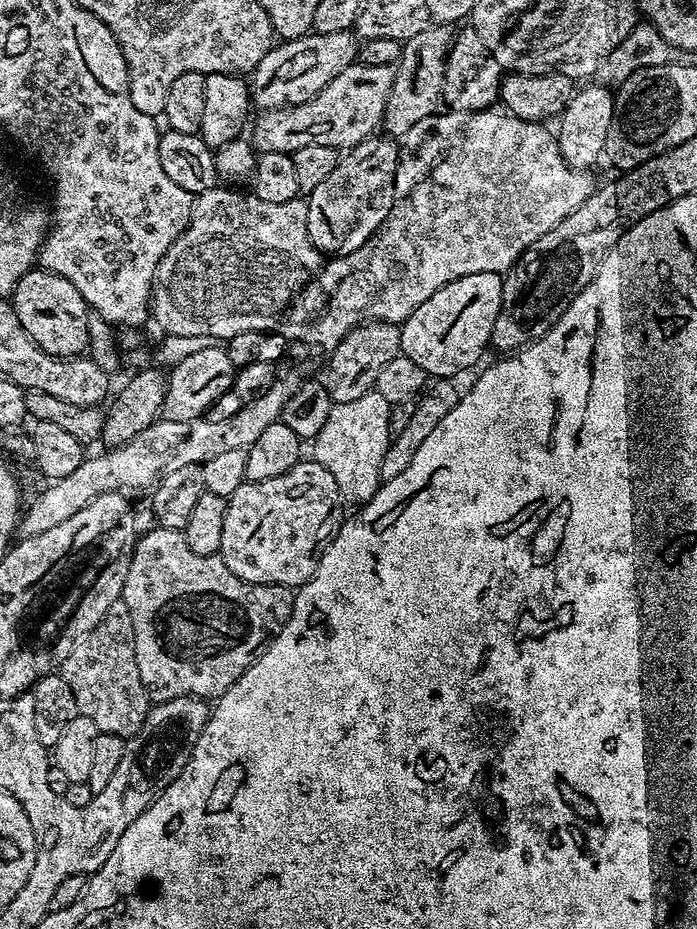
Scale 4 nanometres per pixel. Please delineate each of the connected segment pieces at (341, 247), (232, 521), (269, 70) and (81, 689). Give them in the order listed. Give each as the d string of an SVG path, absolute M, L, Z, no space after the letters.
M387 134L367 136L360 144L347 149L341 155L338 166L314 190L307 193L306 230L310 234L310 242L319 252L329 257L345 256L362 245L367 244L384 225L384 219L390 214L392 205L396 203L398 185L396 171L400 161L400 146L393 137Z
M313 458L301 459L299 464L295 464L293 468L286 470L286 474L268 476L264 480L249 479L242 486L238 486L238 490L234 490L234 494L227 497L227 501L226 518L222 522L222 546L218 553L226 562L226 566L230 566L230 570L234 570L234 574L238 574L238 578L242 578L246 582L254 582L255 584L281 584L293 590L299 589L300 585L307 582L314 574L314 570L318 566L318 562L322 558L326 546L332 541L333 536L340 529L340 525L346 516L346 512L340 509L340 506L342 507L342 499L338 483L334 480L334 475L330 474L325 466L322 466Z
M313 31L296 40L285 40L269 48L267 54L250 73L252 108L267 110L285 108L290 104L301 104L318 94L342 70L346 70L358 60L358 37L355 31L322 34Z
M123 598L116 600L114 606L102 614L94 630L82 634L82 638L74 642L74 650L70 650L64 659L62 674L70 690L74 690L77 713L90 718L100 732L127 738L139 730L142 722L146 722L150 701L138 674L134 626Z

